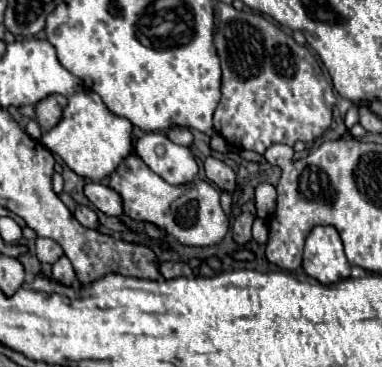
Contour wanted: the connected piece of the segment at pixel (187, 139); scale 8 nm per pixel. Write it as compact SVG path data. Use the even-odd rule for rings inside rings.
M171 127L167 137L177 145L187 145L189 147L193 143L193 133L189 129L183 129L183 127Z

